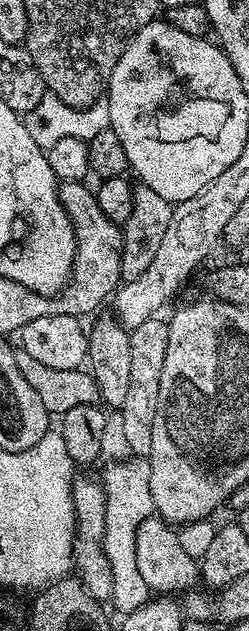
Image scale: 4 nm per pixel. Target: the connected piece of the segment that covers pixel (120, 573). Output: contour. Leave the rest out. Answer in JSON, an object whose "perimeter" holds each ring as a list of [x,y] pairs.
{"perimeter":[[[128,458],[117,460],[105,468],[105,473],[99,476],[102,488],[105,489],[107,502],[107,525],[105,529],[105,553],[111,566],[111,594],[109,600],[113,608],[120,614],[128,614],[139,610],[151,599],[147,582],[143,582],[143,574],[139,574],[139,566],[135,562],[134,529],[113,528],[115,524],[130,524],[136,526],[143,523],[148,516],[154,515],[153,499],[151,498],[151,466],[148,459]]]}

